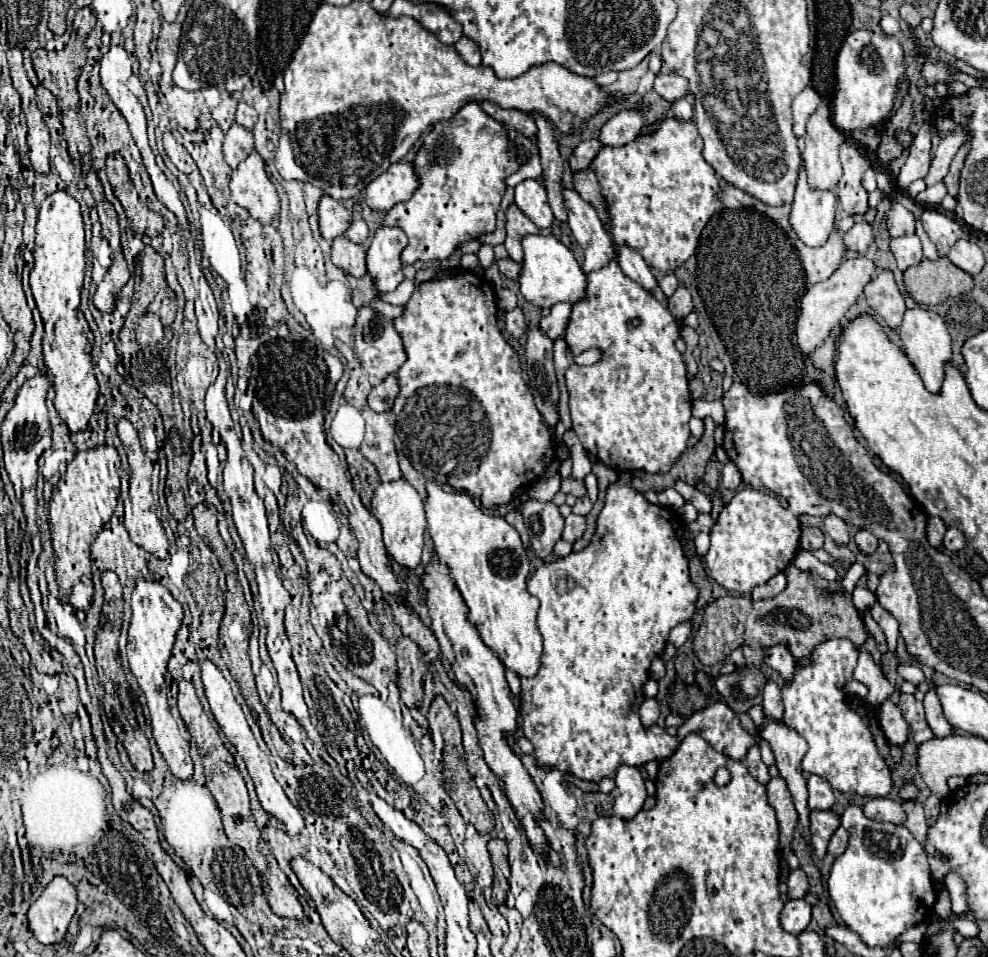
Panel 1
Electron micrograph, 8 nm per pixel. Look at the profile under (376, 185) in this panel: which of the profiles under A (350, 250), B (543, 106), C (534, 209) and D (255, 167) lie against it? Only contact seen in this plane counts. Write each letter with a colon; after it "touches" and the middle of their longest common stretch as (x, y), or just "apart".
A: apart
B: touches (379, 175)
C: apart
D: apart

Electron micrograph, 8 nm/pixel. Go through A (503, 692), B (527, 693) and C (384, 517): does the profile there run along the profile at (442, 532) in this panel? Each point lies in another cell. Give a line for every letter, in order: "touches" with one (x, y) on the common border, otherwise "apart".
A: touches (467, 614)
B: touches (537, 629)
C: touches (424, 515)

